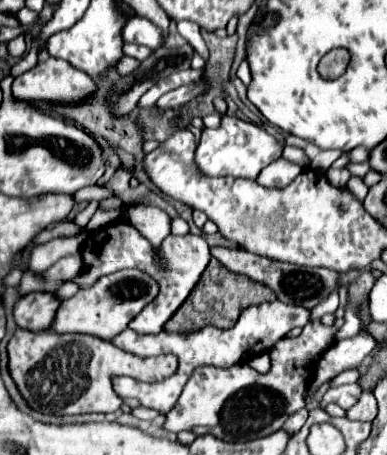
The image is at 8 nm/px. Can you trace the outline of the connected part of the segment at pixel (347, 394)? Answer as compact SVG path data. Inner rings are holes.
M344 384L344 386L338 386L338 388L332 388L328 390L324 396L322 396L322 402L320 402L320 408L328 406L328 404L338 404L342 406L344 410L348 410L350 406L354 406L358 402L362 394L362 388L358 384Z

